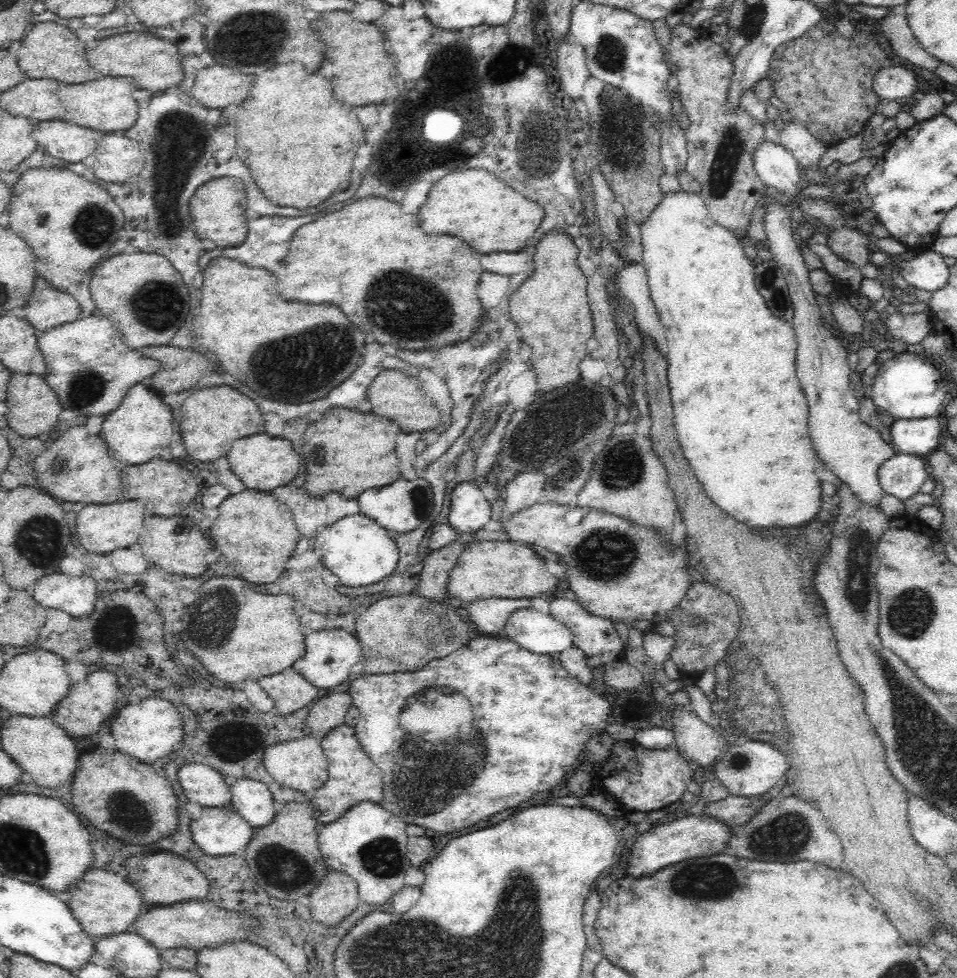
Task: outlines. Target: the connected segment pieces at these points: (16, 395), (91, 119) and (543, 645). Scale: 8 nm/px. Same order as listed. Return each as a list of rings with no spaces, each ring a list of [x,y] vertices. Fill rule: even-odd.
[[[36,374],[12,376],[7,386],[7,398],[4,402],[8,406],[5,420],[20,437],[38,437],[42,433],[50,433],[53,428],[59,427],[58,416],[62,412],[62,406],[58,404],[57,395],[42,376]]]
[[[100,76],[99,78],[102,80],[94,80],[88,84],[61,84],[59,86],[57,95],[66,109],[62,119],[95,132],[123,133],[138,118],[139,105],[136,106],[138,103],[132,98],[132,81],[129,77],[104,78]]]
[[[534,607],[509,614],[501,635],[541,655],[556,654],[573,646],[571,630],[550,613],[540,613]]]

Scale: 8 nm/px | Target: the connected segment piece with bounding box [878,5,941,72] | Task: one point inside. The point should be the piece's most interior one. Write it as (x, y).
(894, 26)

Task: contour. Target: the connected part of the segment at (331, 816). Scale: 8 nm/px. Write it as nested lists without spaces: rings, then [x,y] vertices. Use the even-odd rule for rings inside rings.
[[[346,724],[337,726],[322,736],[320,743],[329,766],[329,777],[324,786],[311,794],[309,805],[318,824],[334,822],[359,802],[383,803],[383,773],[363,751],[355,735],[355,727]]]

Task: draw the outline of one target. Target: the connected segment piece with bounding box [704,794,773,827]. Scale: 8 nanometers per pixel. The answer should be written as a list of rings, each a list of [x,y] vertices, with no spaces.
[[[764,794],[760,796],[727,796],[718,802],[708,803],[704,815],[719,818],[728,826],[746,824],[766,803],[773,802]]]

